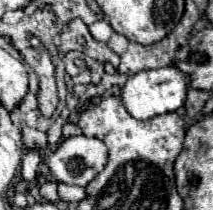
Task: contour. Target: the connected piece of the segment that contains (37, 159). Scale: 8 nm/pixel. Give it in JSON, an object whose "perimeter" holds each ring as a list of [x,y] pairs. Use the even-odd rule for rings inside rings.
{"perimeter":[[[36,149],[28,151],[28,153],[24,155],[24,159],[22,159],[22,177],[24,177],[26,181],[32,181],[32,179],[36,177],[36,169],[38,169],[40,163],[42,163],[40,151],[36,151]]]}

